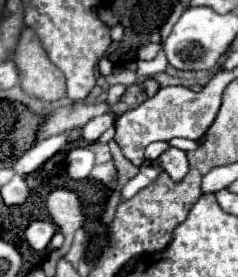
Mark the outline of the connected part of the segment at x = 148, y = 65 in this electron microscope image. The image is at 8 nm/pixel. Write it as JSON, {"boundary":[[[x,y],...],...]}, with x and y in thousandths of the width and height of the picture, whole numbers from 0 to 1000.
{"boundary":[[[676,181],[676,188],[651,202],[651,217],[634,217],[634,224],[601,224],[601,217],[576,224],[576,267],[584,267],[592,282],[609,282],[609,274],[651,274],[651,267],[668,267],[668,260],[693,260],[693,245],[702,245],[702,209],[693,209],[693,188],[685,188],[685,181]]]}

